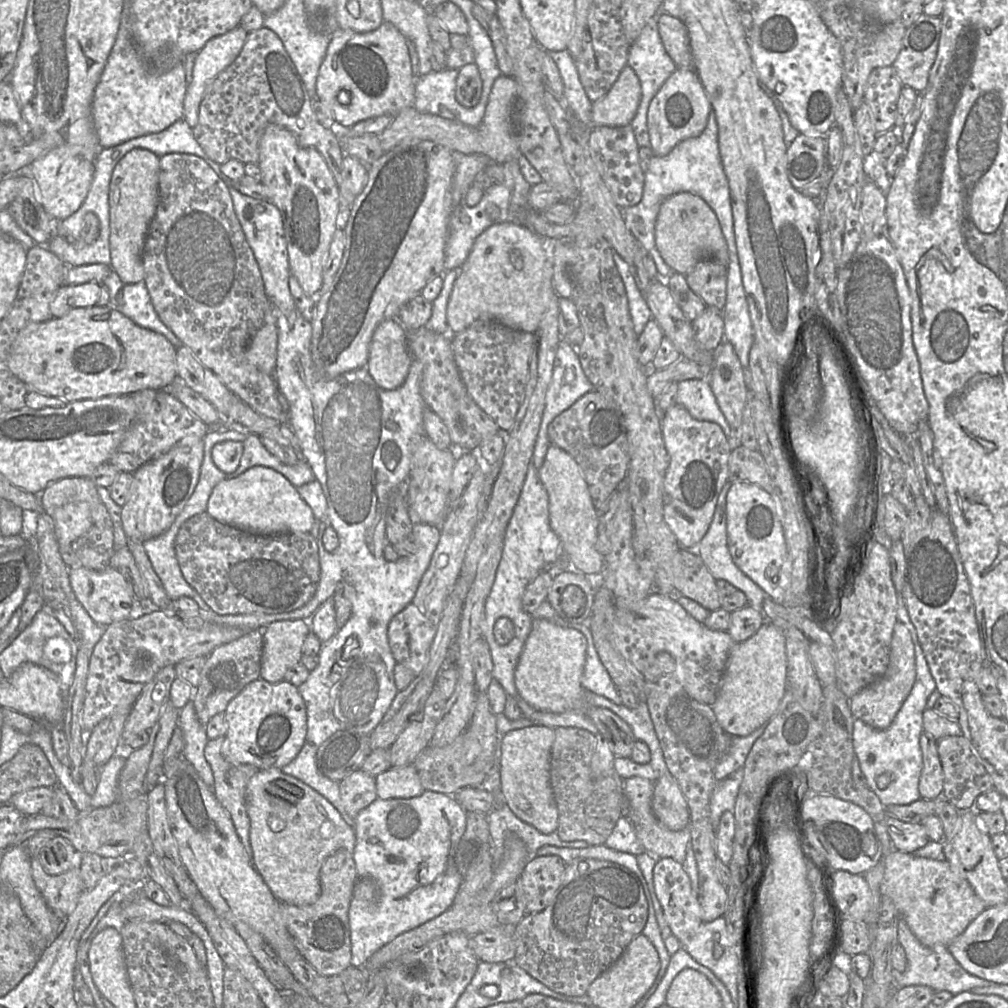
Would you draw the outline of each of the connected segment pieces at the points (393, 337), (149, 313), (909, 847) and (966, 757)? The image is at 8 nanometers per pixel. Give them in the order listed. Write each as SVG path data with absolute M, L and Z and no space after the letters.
M387 319L375 329L366 367L376 383L395 390L406 380L412 361L407 345L408 332L396 319Z
M111 269L103 280L109 291L109 305L131 319L137 325L165 336L177 349L182 341L161 321L155 311L144 281L123 283Z
M887 816L886 828L895 848L905 853L913 853L930 840L925 826L921 823L907 823Z
M963 735L945 736L938 739L937 749L944 774L942 796L960 811L974 810L976 798L983 792L994 788L990 774L969 740Z

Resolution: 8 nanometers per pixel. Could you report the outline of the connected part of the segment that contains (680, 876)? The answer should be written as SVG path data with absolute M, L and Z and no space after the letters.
M661 858L653 871L654 891L662 906L665 920L672 934L681 942L688 942L697 932L702 921L699 899L691 888L691 882L682 864L672 858Z

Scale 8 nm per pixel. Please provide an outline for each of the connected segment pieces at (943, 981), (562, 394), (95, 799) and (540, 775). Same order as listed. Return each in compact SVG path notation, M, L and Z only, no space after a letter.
M902 918L898 923L898 944L905 951L907 968L902 973L893 969L892 975L896 990L908 986L923 985L932 988L936 992L948 991L955 996L961 992L972 991L974 988L990 986L994 983L968 973L953 957L947 946L923 945L911 932L907 923Z
M559 312L558 315L558 322L560 324L559 333L562 339L559 342L555 356L552 380L546 393L545 409L532 456L532 464L536 469L540 468L540 466L543 464L547 450L551 445L548 438L549 424L555 417L570 408L579 398L581 398L587 392L594 390L594 386L583 372L576 349L566 339L569 331L561 312Z
M119 743L111 758L99 768L97 787L90 801L92 808L110 806L117 801L118 777L133 750L129 745Z
M533 725L508 732L502 738L501 790L502 799L511 811L523 822L542 834L551 834L558 829L557 804L551 787L551 749L555 729Z

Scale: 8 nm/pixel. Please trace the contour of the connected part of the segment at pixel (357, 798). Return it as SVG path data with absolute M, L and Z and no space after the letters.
M357 770L339 782L340 798L349 816L358 812L377 799L375 777Z

